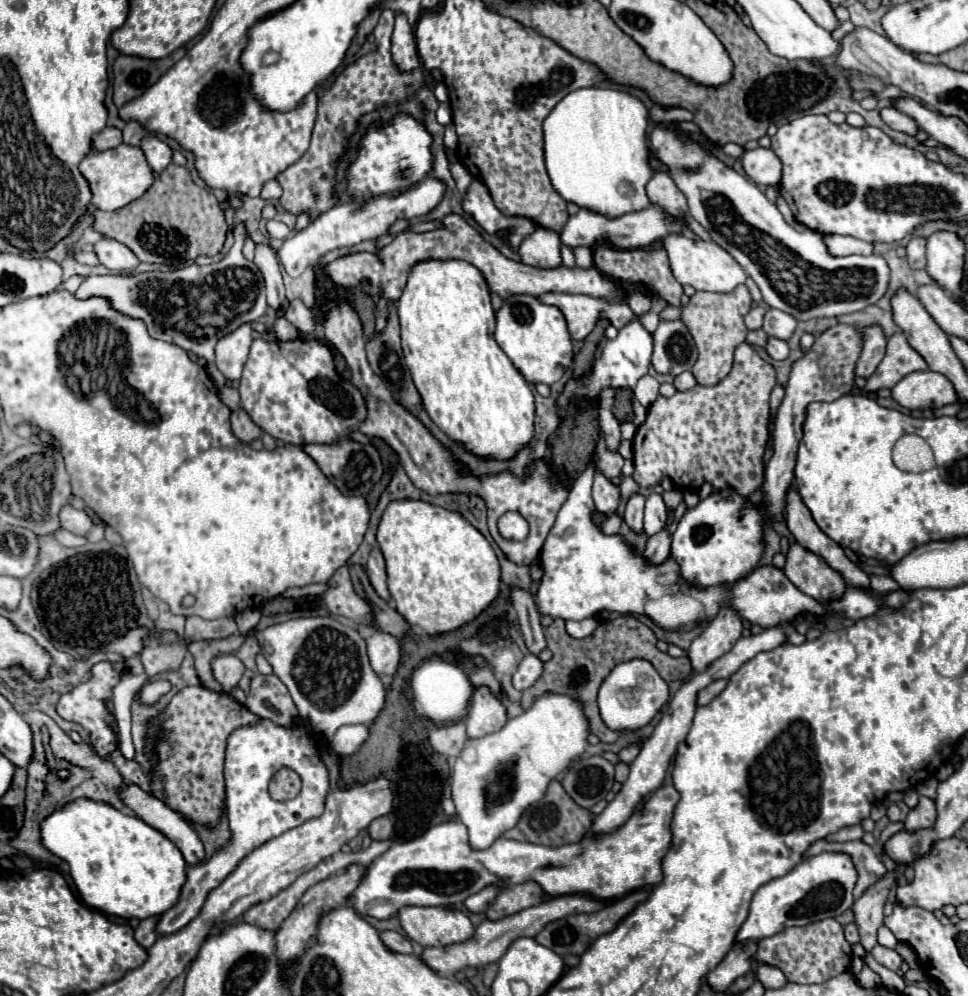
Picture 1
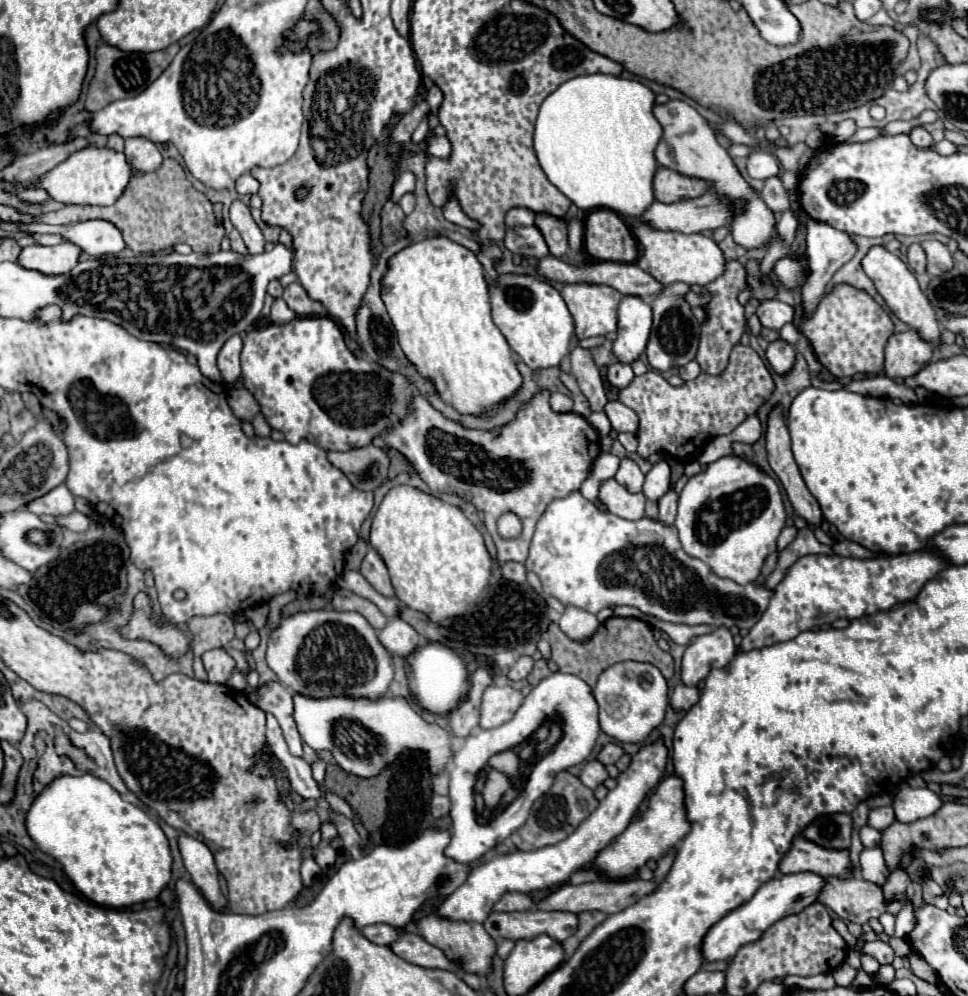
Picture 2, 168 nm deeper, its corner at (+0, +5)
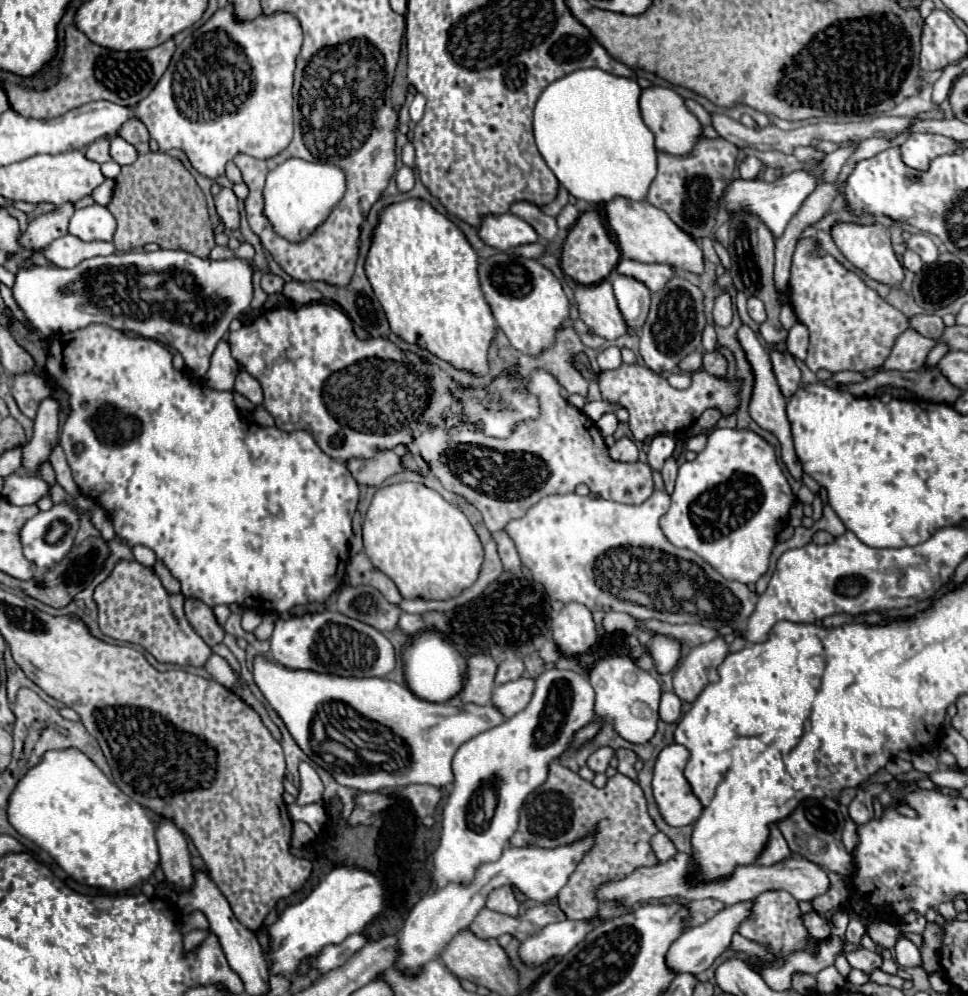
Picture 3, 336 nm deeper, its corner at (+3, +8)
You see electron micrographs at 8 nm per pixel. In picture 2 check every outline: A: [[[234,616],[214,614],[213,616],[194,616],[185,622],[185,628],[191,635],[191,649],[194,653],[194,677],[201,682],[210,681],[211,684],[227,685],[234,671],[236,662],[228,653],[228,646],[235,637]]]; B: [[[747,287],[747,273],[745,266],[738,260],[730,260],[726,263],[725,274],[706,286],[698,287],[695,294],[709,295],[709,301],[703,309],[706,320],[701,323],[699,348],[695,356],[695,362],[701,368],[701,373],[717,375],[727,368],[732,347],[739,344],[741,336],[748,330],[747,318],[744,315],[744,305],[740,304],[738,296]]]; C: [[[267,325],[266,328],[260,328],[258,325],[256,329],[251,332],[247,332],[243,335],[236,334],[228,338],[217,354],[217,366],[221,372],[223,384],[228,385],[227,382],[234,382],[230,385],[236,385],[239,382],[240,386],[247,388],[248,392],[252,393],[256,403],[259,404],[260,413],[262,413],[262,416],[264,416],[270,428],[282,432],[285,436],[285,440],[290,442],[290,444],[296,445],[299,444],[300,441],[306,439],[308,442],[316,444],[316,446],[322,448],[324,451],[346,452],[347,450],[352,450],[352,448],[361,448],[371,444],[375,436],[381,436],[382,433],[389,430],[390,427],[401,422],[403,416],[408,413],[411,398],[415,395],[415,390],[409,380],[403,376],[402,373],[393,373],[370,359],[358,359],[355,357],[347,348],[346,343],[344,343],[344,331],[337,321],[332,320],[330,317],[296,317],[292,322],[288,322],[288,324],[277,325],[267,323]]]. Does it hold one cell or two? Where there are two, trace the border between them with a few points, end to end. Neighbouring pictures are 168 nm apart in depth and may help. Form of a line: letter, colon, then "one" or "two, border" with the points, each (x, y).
A: two, border (227, 648), (208, 649), (201, 656), (200, 659), (207, 673), (208, 680)
B: one
C: two, border (243, 335), (240, 359), (239, 382)

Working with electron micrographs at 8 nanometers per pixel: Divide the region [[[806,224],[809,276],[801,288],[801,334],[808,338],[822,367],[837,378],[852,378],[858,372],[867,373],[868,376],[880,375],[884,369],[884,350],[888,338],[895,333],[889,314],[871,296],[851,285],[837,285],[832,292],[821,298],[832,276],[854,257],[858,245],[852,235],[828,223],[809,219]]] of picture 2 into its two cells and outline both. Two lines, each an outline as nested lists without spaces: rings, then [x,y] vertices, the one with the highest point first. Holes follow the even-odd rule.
[[[809,219],[806,224],[808,226],[806,254],[809,262],[809,276],[806,284],[801,288],[803,317],[809,317],[816,311],[818,303],[820,303],[820,299],[832,276],[834,276],[839,268],[842,268],[843,264],[851,260],[858,250],[858,245],[852,239],[852,235],[846,234],[842,230],[837,230],[837,228],[829,226],[825,222]]]
[[[841,284],[820,299],[816,311],[800,320],[804,334],[818,362],[837,378],[852,378],[858,372],[880,375],[884,369],[885,347],[895,333],[893,320],[871,296],[851,285]]]

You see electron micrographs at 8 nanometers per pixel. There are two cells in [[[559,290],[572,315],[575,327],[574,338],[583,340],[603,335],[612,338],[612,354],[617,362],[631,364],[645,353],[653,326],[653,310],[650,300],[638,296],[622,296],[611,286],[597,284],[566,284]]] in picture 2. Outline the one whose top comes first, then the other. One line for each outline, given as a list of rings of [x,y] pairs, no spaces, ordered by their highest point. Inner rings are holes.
[[[566,284],[559,290],[572,315],[574,338],[583,340],[591,336],[615,337],[618,305],[622,294],[611,286],[597,284]]]
[[[623,296],[617,311],[617,330],[612,342],[612,354],[617,362],[631,364],[645,353],[653,326],[650,300],[638,296]]]

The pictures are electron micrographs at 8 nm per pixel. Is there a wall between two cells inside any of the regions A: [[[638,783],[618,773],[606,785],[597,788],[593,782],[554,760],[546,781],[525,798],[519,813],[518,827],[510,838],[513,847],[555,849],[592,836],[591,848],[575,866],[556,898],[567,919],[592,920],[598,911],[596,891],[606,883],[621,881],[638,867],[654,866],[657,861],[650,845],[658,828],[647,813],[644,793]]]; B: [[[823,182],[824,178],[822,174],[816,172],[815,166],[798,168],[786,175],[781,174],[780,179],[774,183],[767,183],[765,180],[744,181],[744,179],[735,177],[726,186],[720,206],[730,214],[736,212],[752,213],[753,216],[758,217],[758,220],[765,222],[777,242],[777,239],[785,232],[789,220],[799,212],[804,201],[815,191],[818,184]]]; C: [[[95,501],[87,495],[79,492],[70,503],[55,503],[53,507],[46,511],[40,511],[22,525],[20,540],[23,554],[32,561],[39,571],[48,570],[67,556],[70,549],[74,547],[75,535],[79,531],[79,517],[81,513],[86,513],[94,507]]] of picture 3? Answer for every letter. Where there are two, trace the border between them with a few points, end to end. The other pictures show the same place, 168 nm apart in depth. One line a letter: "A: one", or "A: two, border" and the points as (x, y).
A: one
B: one
C: one

